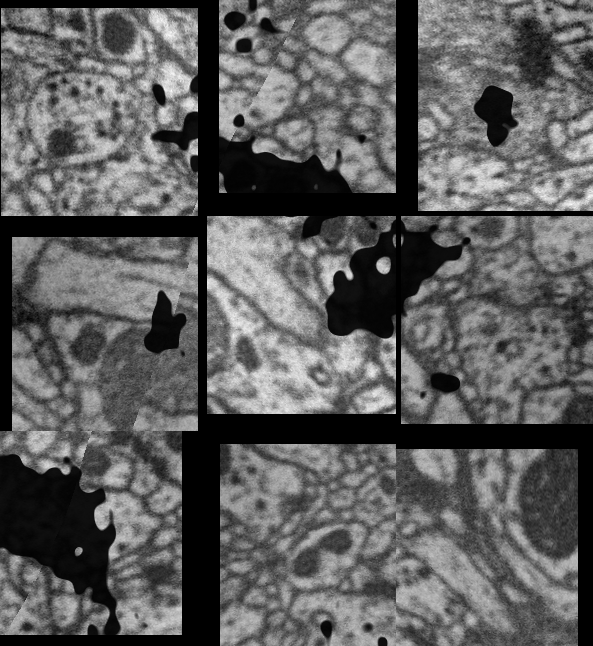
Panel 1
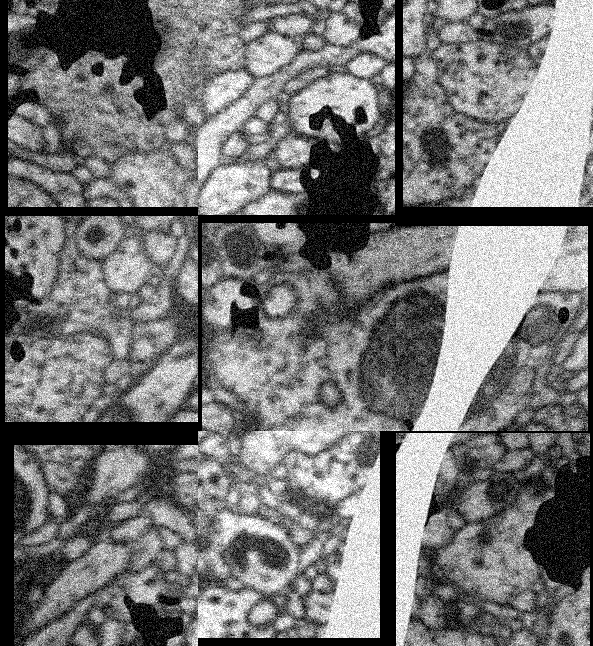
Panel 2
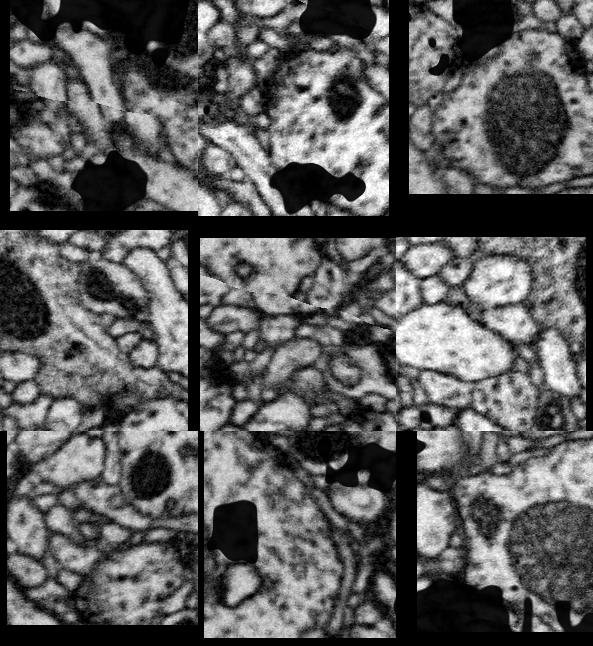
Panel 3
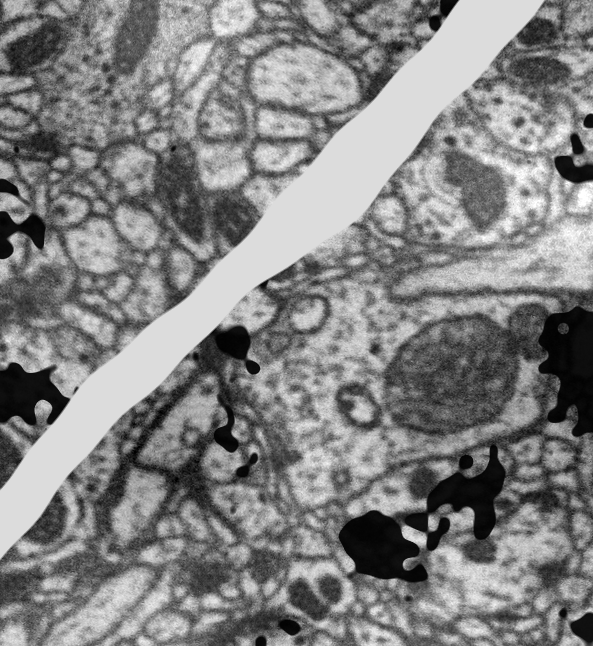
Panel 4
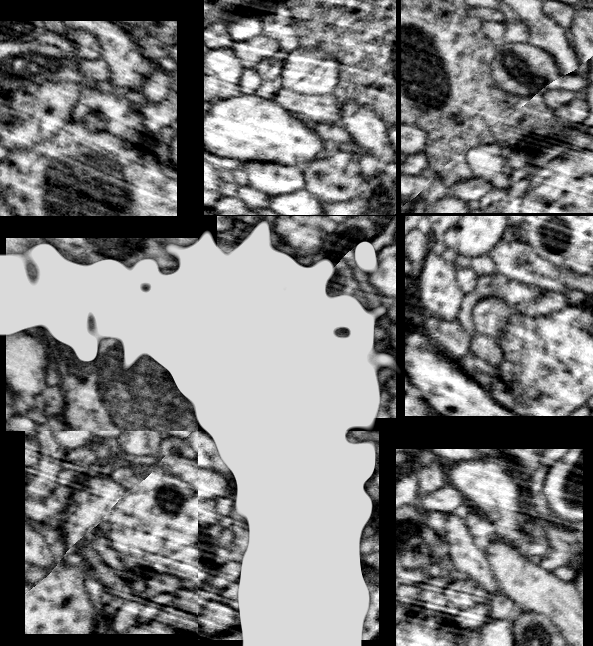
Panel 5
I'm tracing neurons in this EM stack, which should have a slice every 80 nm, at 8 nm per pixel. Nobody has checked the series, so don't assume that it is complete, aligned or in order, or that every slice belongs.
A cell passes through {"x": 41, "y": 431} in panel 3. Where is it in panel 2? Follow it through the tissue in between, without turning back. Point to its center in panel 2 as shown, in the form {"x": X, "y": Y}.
{"x": 160, "y": 248}

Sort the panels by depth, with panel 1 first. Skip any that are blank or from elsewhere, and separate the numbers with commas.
1, 2, 4, 5, 3

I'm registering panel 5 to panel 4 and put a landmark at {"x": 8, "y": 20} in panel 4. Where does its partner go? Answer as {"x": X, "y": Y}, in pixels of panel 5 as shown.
{"x": 556, "y": 48}

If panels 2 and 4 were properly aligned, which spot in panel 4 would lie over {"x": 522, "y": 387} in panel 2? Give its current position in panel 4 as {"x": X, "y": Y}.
{"x": 531, "y": 395}

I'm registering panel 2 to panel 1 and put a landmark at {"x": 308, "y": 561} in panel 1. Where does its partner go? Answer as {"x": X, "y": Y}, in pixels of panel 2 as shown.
{"x": 273, "y": 554}

